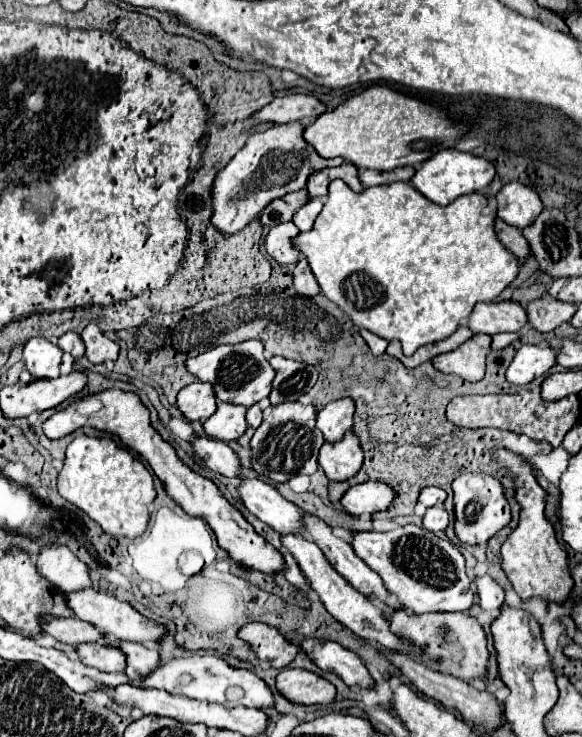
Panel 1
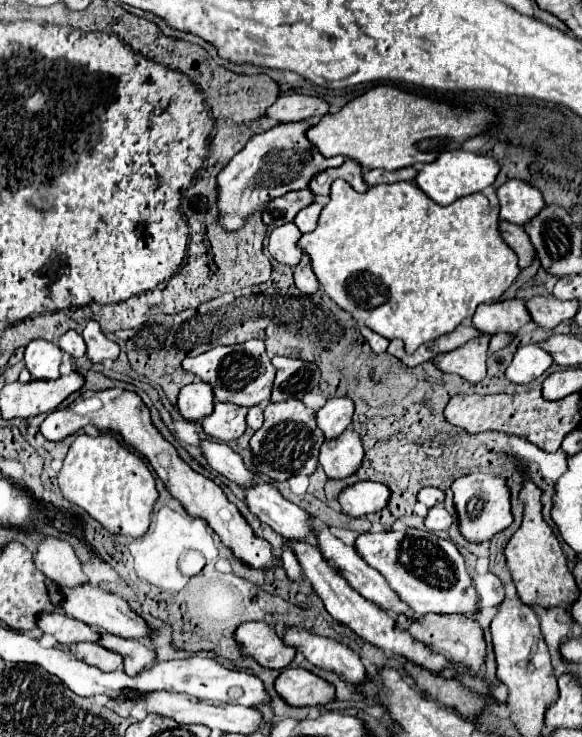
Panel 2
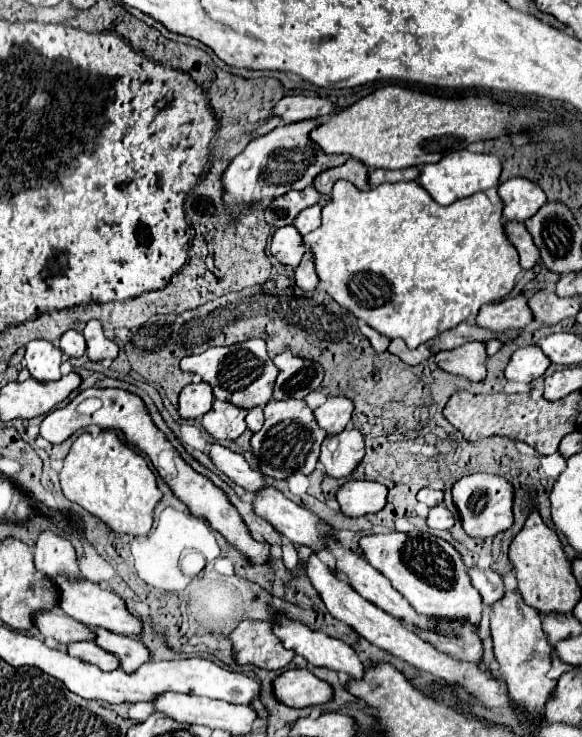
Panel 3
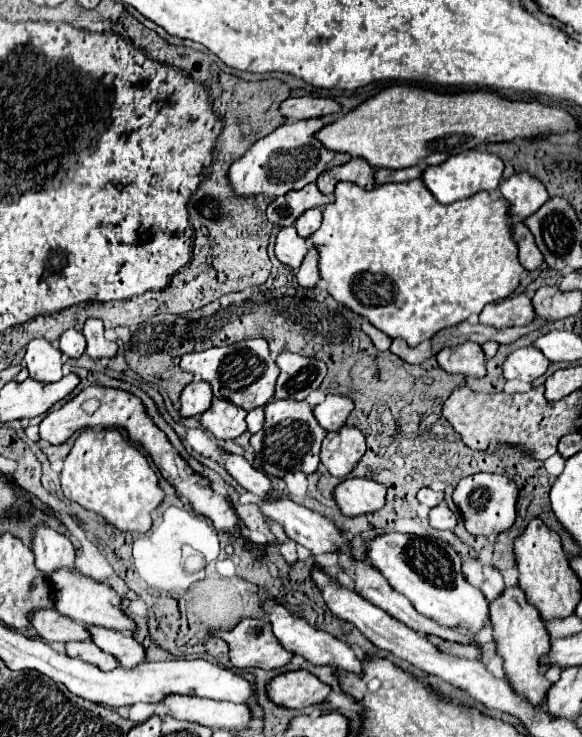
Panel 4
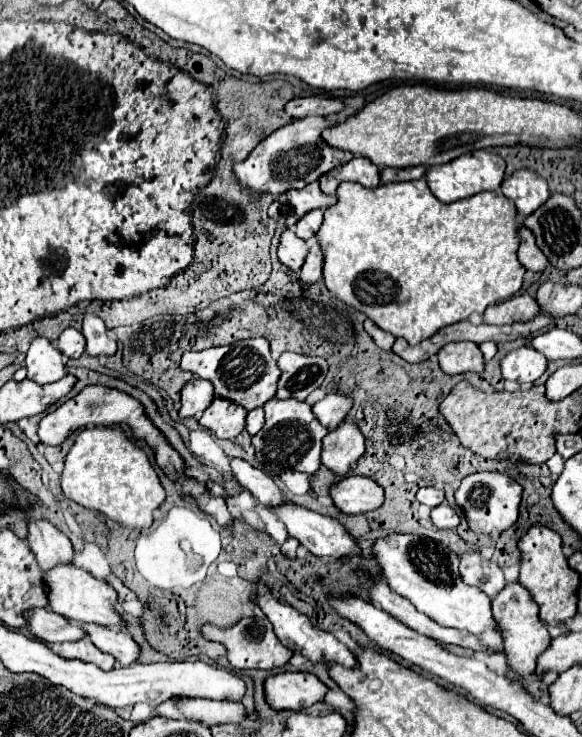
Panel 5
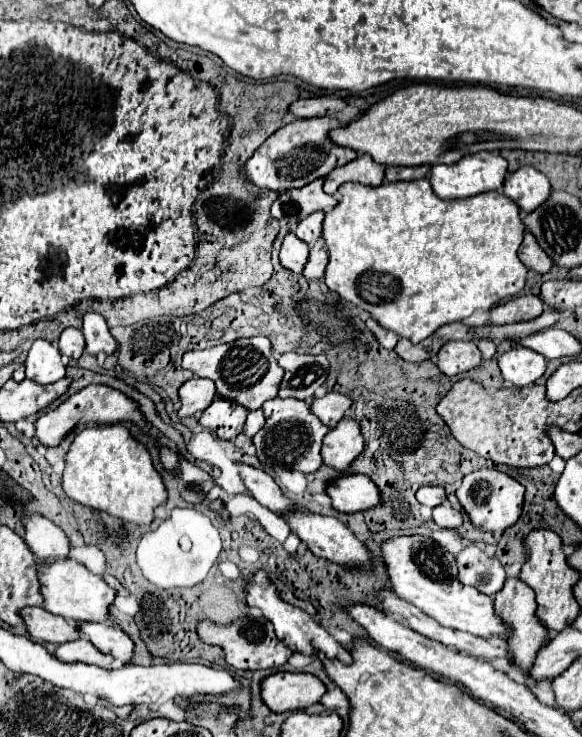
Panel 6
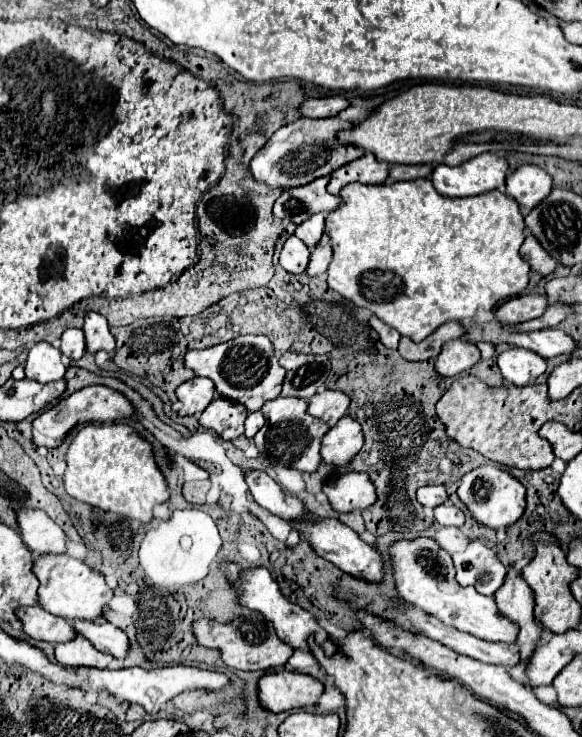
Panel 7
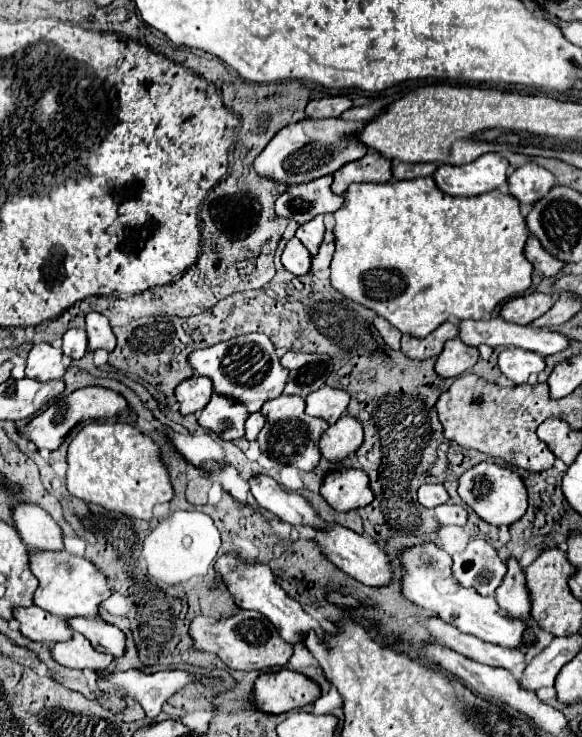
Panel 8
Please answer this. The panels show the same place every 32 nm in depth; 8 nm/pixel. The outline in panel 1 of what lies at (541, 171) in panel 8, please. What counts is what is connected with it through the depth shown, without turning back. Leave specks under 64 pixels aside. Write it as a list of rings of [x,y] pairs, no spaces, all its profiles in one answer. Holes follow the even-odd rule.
[[[508,182],[496,194],[498,198],[498,218],[516,228],[526,228],[544,210],[542,200],[536,190],[520,184]]]

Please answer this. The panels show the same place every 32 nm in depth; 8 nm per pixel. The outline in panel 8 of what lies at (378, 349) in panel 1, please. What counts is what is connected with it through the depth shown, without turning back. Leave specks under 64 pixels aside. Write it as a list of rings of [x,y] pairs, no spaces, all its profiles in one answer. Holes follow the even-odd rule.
[[[380,316],[374,320],[374,326],[378,328],[378,332],[382,334],[384,342],[386,342],[390,348],[400,350],[400,336],[402,336],[402,332],[400,332],[398,328],[394,328],[392,324],[386,324],[386,320],[380,318]]]

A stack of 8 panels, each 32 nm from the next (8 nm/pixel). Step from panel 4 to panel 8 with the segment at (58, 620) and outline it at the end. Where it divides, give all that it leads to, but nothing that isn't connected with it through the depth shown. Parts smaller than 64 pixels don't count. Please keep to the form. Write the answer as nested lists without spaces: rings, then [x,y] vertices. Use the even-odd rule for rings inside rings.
[[[38,606],[14,608],[12,616],[20,622],[20,632],[34,642],[64,642],[72,636],[70,626],[60,616],[54,616]]]

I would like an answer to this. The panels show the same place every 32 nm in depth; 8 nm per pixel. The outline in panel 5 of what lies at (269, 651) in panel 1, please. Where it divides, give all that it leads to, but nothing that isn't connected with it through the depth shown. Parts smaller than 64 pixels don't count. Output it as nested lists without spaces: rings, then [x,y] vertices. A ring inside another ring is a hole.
[[[242,618],[240,622],[236,622],[230,628],[218,628],[212,624],[204,624],[202,636],[210,642],[220,642],[226,648],[228,662],[236,670],[246,670],[246,668],[274,670],[274,668],[284,666],[292,658],[292,650],[288,650],[288,648],[284,648],[284,644],[280,644],[268,618]]]

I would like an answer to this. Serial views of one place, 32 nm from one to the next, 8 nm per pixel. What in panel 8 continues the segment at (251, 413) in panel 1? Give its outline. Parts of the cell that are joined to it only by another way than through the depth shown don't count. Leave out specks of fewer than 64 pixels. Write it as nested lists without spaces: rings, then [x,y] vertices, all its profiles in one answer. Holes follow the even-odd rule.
[[[260,412],[250,414],[250,418],[246,420],[246,438],[248,438],[250,442],[254,442],[256,436],[258,436],[258,432],[262,430],[262,426],[264,426],[264,418],[262,418],[262,414],[260,414]]]

